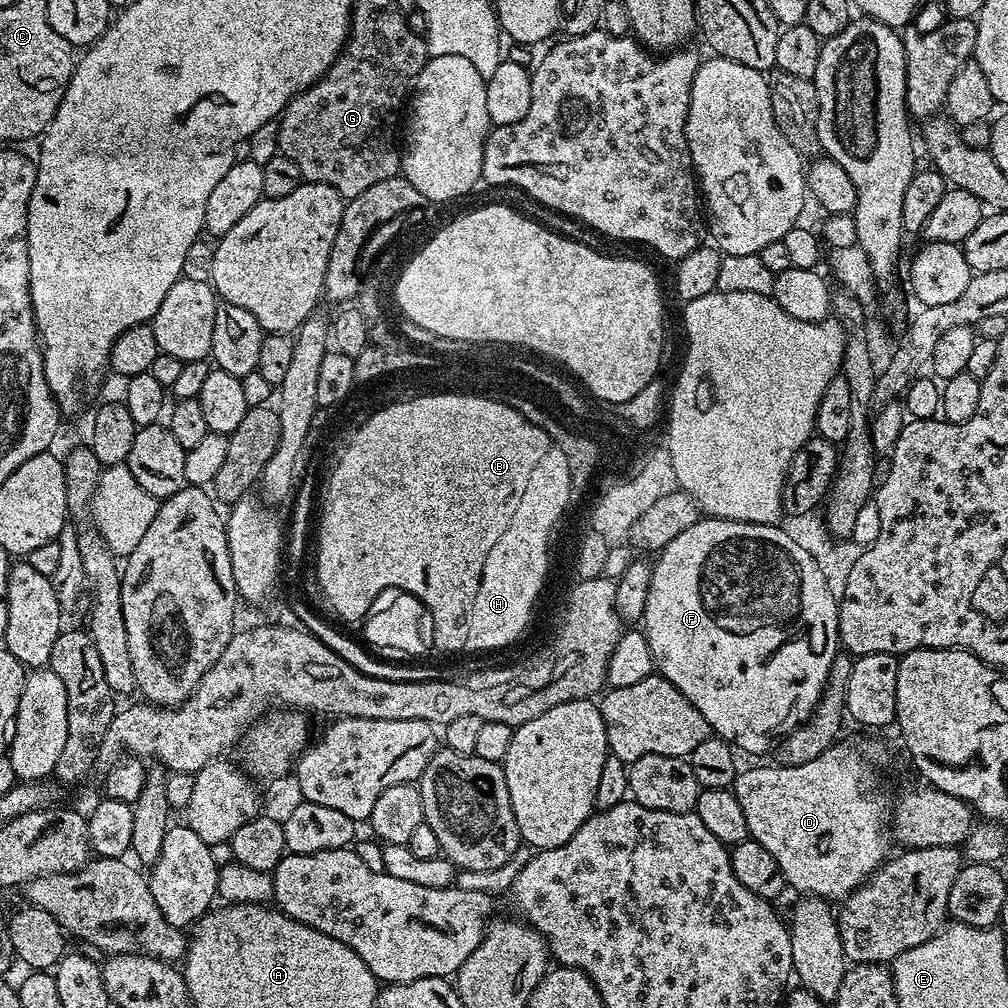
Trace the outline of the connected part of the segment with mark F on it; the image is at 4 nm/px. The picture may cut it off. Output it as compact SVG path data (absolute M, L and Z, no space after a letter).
M701 518L694 526L690 526L690 530L682 530L674 542L660 549L652 564L650 590L646 594L642 631L650 646L655 671L670 681L700 711L715 735L721 740L727 740L741 753L764 752L768 747L769 751L777 741L812 717L812 711L828 684L828 676L832 673L832 663L840 644L837 593L829 587L827 575L818 568L818 562L809 554L808 549L796 544L791 534L782 529L775 524L747 524L741 520Z

